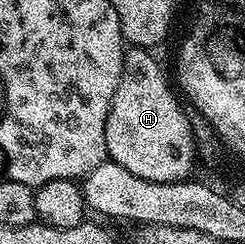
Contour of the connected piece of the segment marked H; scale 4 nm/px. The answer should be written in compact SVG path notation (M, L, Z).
M130 48L125 51L122 79L118 81L116 96L112 96L112 108L106 121L106 152L109 161L120 164L120 168L128 168L132 176L153 182L180 182L187 177L186 162L195 161L195 140L189 120L185 118L183 103L172 89L171 79L170 82L166 79L161 64L150 54L153 53L146 48Z

